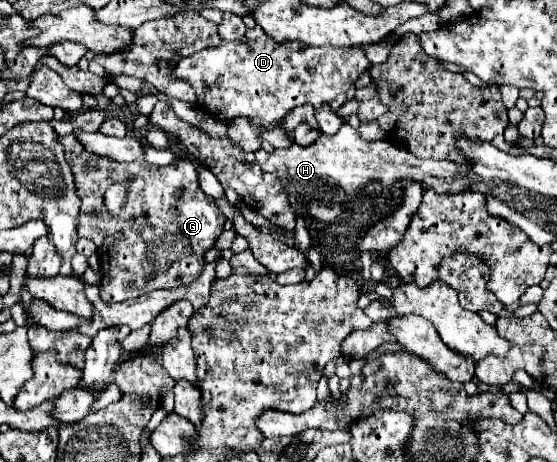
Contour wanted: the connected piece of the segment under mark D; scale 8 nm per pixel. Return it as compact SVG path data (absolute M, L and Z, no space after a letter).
M256 25L254 29L246 29L244 37L238 41L220 43L220 47L208 47L192 57L180 59L180 63L176 63L172 69L172 75L176 75L176 79L188 81L198 95L198 105L218 121L232 121L234 117L242 115L248 117L252 125L274 129L276 123L280 123L292 107L310 103L318 111L321 132L332 135L344 121L330 109L328 101L340 93L346 93L356 83L358 75L370 65L372 63L366 59L364 49L360 47L304 47L304 43L276 43L272 37L260 31L260 25Z

